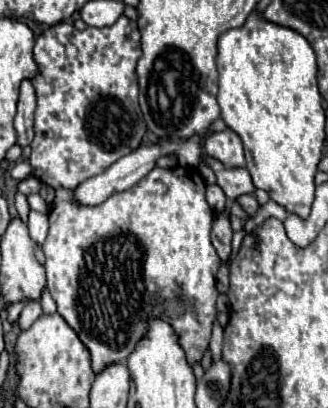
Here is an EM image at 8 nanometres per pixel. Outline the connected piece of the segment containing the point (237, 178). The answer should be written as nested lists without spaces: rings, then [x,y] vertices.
[[[208,158],[208,164],[214,168],[216,178],[218,178],[218,186],[224,190],[228,200],[238,200],[240,196],[252,194],[256,190],[246,168],[226,170],[218,160],[212,160],[212,158]]]

